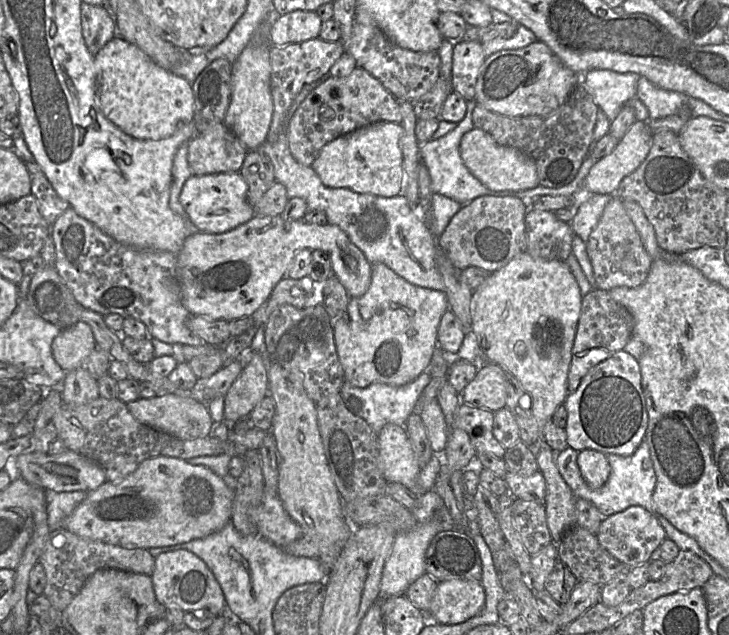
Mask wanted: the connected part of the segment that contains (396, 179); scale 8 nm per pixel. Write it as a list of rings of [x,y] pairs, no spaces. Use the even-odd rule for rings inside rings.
[[[378,122],[359,128],[326,144],[312,168],[327,187],[394,197],[404,191],[405,174],[400,147],[402,135],[402,125],[394,122]]]

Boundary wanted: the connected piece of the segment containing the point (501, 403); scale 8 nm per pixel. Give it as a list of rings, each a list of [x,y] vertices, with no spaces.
[[[495,363],[479,364],[473,380],[460,394],[460,403],[496,412],[506,406],[507,380],[504,370]]]

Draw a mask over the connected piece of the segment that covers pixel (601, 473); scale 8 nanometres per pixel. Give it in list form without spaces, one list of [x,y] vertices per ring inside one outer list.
[[[585,449],[578,453],[577,464],[581,475],[591,489],[601,488],[609,478],[611,467],[606,454]]]

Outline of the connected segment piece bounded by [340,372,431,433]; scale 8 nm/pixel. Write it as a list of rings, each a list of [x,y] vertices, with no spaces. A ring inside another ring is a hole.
[[[423,372],[412,382],[401,386],[393,386],[375,382],[367,387],[360,388],[352,386],[349,382],[344,381],[340,393],[348,408],[357,416],[363,418],[370,425],[370,427],[378,433],[387,423],[405,426],[408,417],[414,412],[416,403],[424,388],[429,384],[430,380],[431,377],[428,372]],[[352,396],[355,396],[361,400],[361,408],[352,408],[349,401]]]

